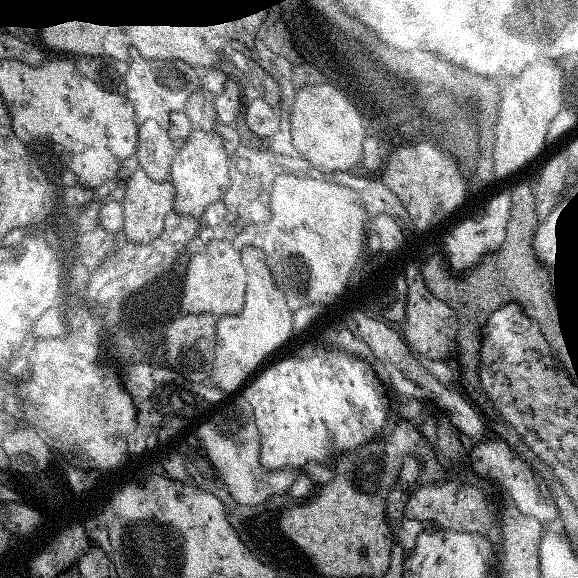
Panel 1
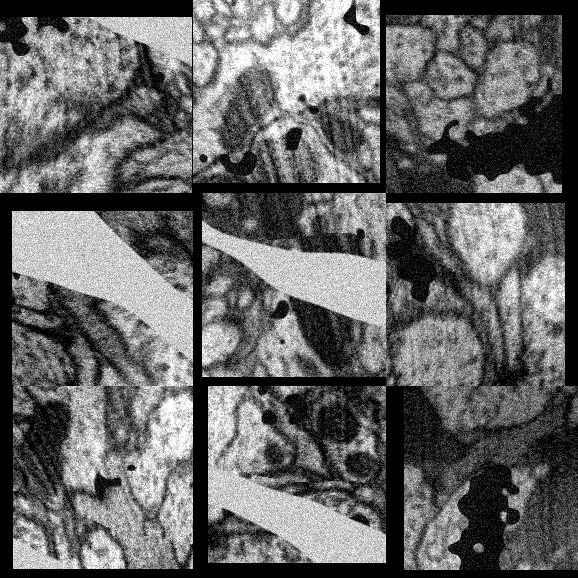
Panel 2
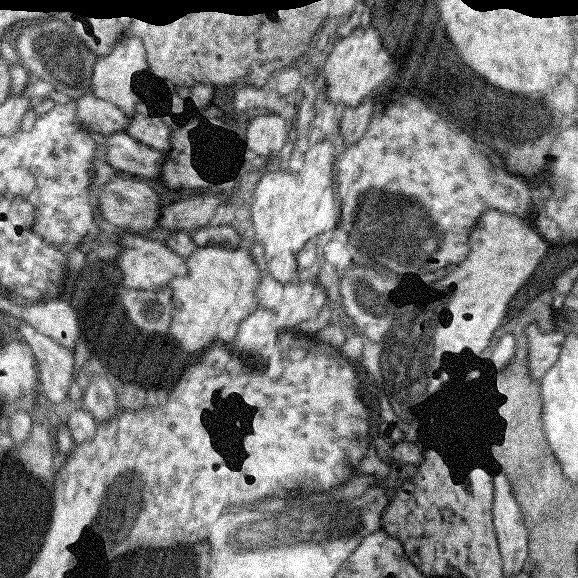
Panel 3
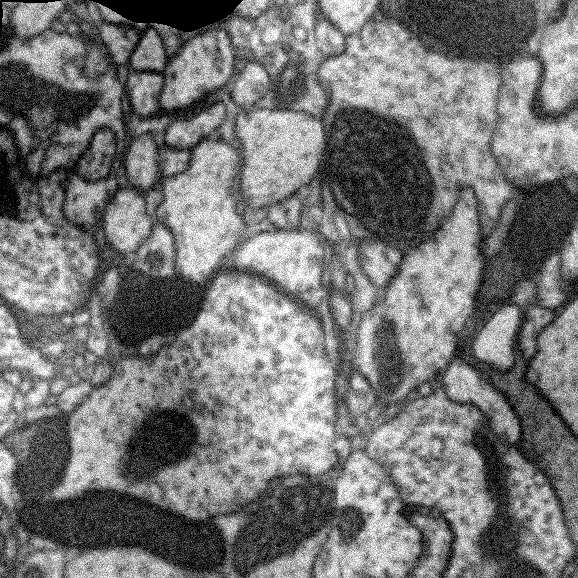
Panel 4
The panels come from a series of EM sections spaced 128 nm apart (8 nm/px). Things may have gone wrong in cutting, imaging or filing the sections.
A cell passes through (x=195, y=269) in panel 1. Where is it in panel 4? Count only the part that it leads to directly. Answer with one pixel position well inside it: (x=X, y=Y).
(x=126, y=224)

